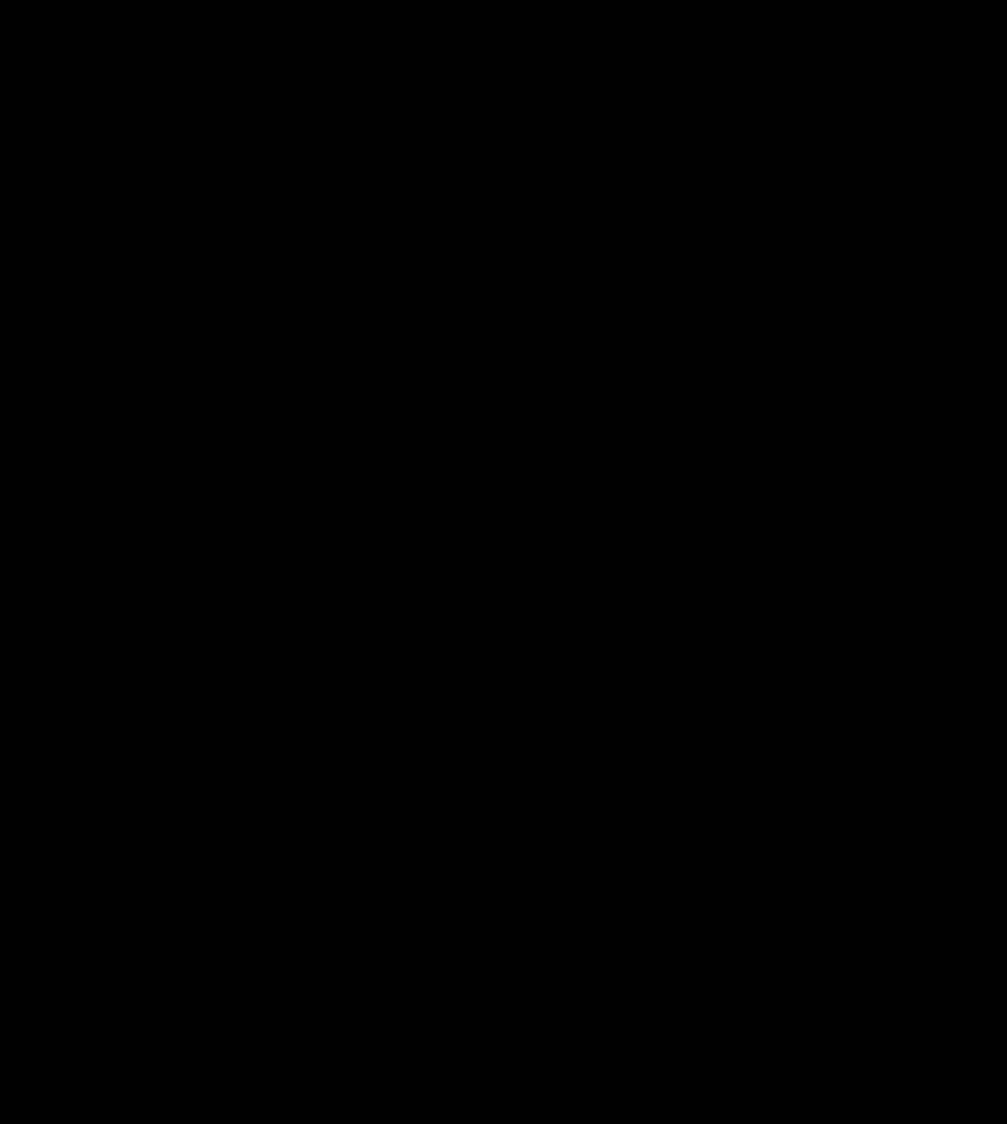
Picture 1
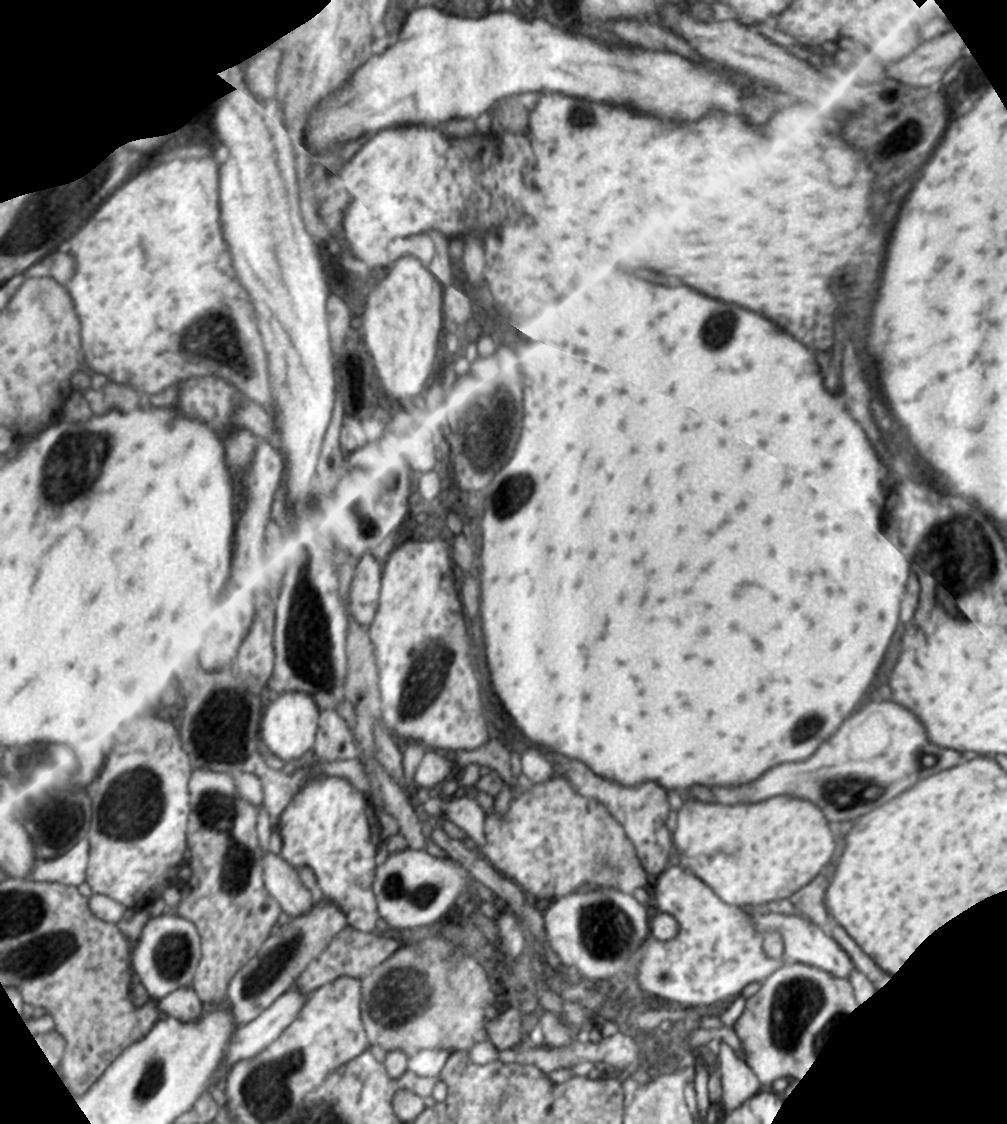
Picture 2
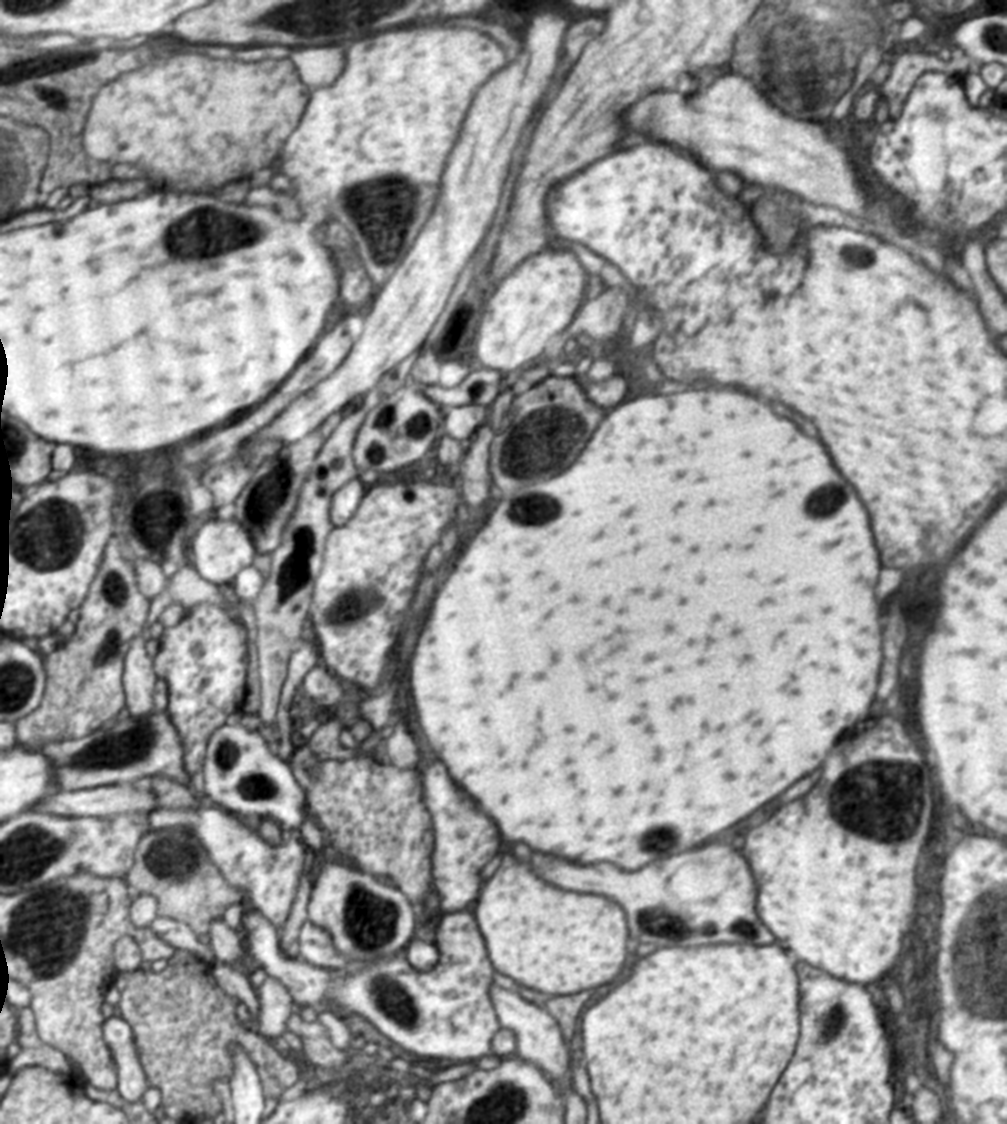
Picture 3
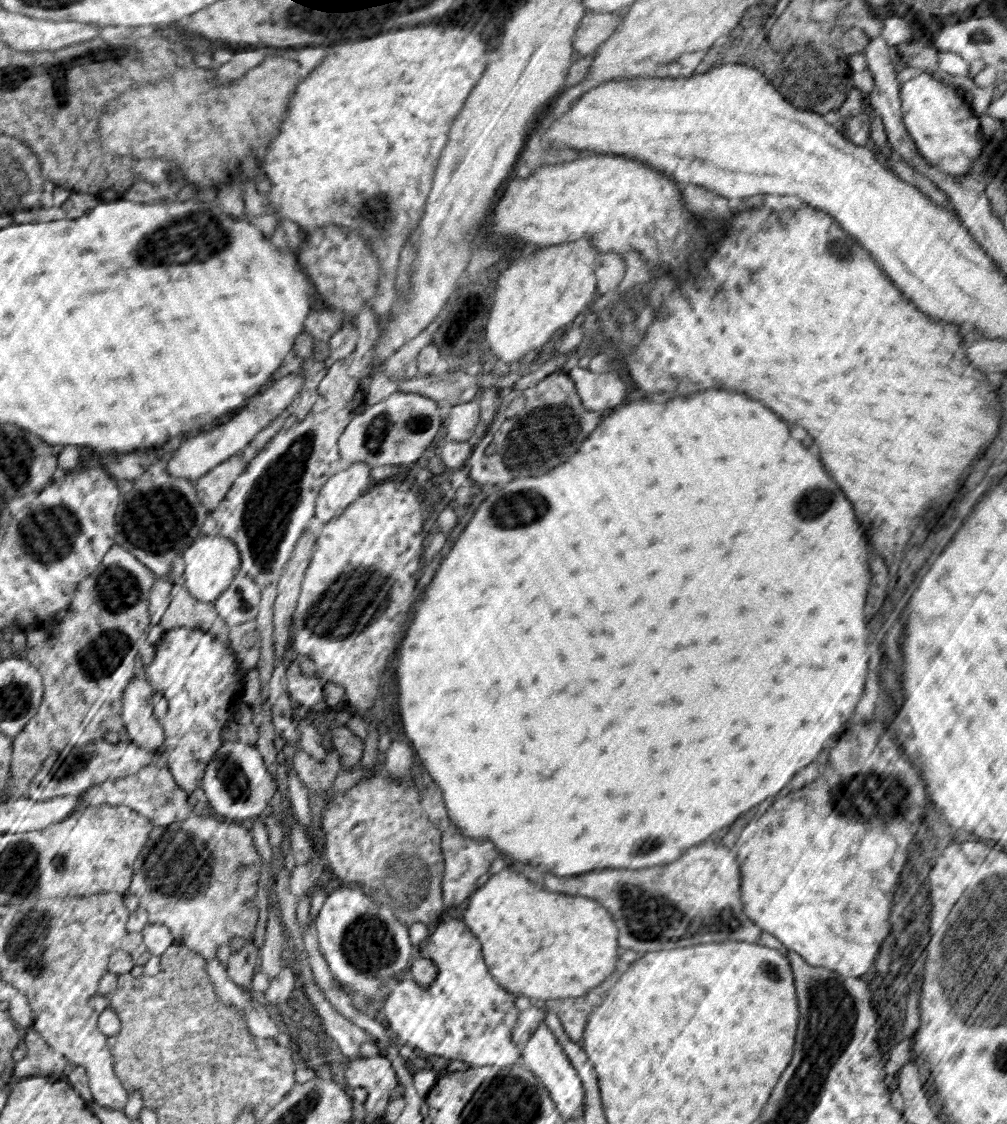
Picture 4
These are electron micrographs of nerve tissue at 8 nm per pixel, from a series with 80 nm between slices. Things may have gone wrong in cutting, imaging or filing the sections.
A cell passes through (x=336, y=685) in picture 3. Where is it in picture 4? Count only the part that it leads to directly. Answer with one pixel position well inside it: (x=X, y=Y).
(x=308, y=693)

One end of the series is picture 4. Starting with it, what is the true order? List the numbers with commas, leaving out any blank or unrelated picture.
4, 2, 3

